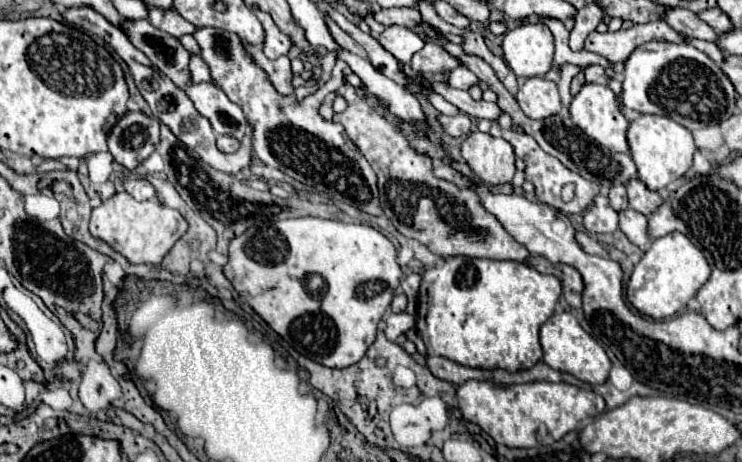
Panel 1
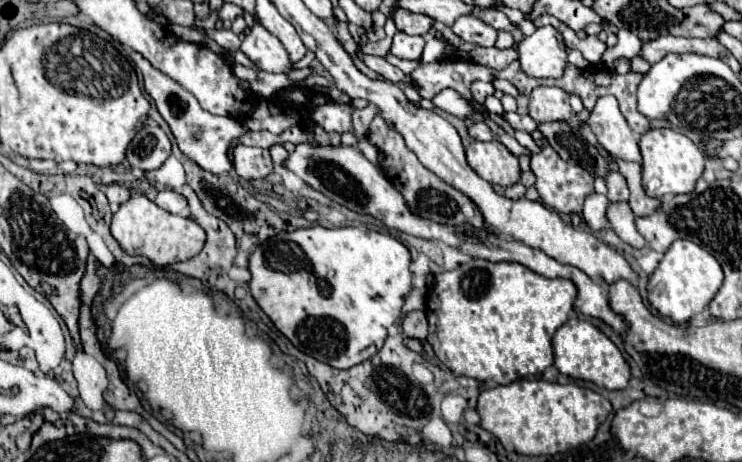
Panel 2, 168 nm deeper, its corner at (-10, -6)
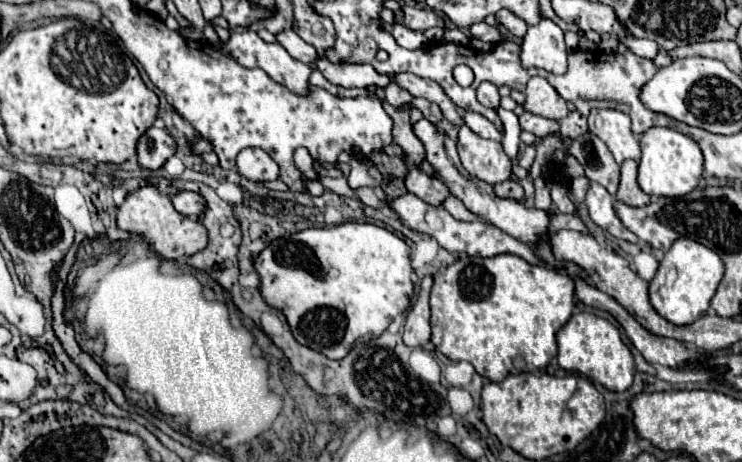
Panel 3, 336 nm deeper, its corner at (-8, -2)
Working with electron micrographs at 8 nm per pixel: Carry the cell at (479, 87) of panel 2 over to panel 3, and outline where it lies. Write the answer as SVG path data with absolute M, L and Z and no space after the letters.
M482 83L478 87L478 101L490 109L498 109L500 107L500 93L498 87L494 87L492 83Z

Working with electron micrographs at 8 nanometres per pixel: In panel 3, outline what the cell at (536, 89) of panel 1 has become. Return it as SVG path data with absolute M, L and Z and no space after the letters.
M532 77L528 81L528 87L526 87L524 95L526 95L524 109L534 113L534 115L554 119L554 121L560 121L560 119L564 119L568 115L566 101L542 77Z

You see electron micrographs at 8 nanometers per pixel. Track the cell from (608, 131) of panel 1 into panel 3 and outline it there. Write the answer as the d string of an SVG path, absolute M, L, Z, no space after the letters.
M592 109L588 115L590 133L600 137L618 163L640 159L640 145L630 129L630 117L616 109Z

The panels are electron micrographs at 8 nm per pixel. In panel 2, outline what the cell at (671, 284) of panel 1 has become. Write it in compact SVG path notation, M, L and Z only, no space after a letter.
M678 239L670 245L656 271L650 275L648 301L662 317L668 317L672 323L686 323L694 315L702 313L702 309L712 301L722 285L722 279L724 275L720 263L706 249L692 241Z

